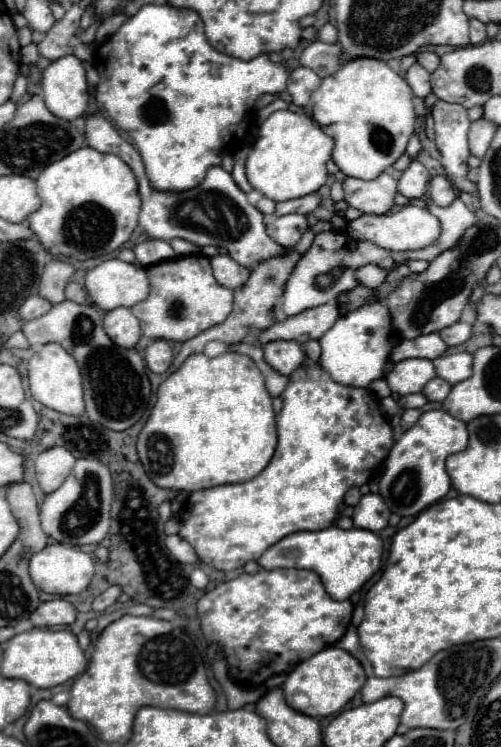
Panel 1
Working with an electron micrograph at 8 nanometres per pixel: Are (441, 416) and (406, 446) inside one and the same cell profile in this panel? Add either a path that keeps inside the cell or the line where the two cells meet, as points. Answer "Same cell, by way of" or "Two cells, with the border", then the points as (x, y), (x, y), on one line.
Same cell, by way of (427, 439), (412, 435)

